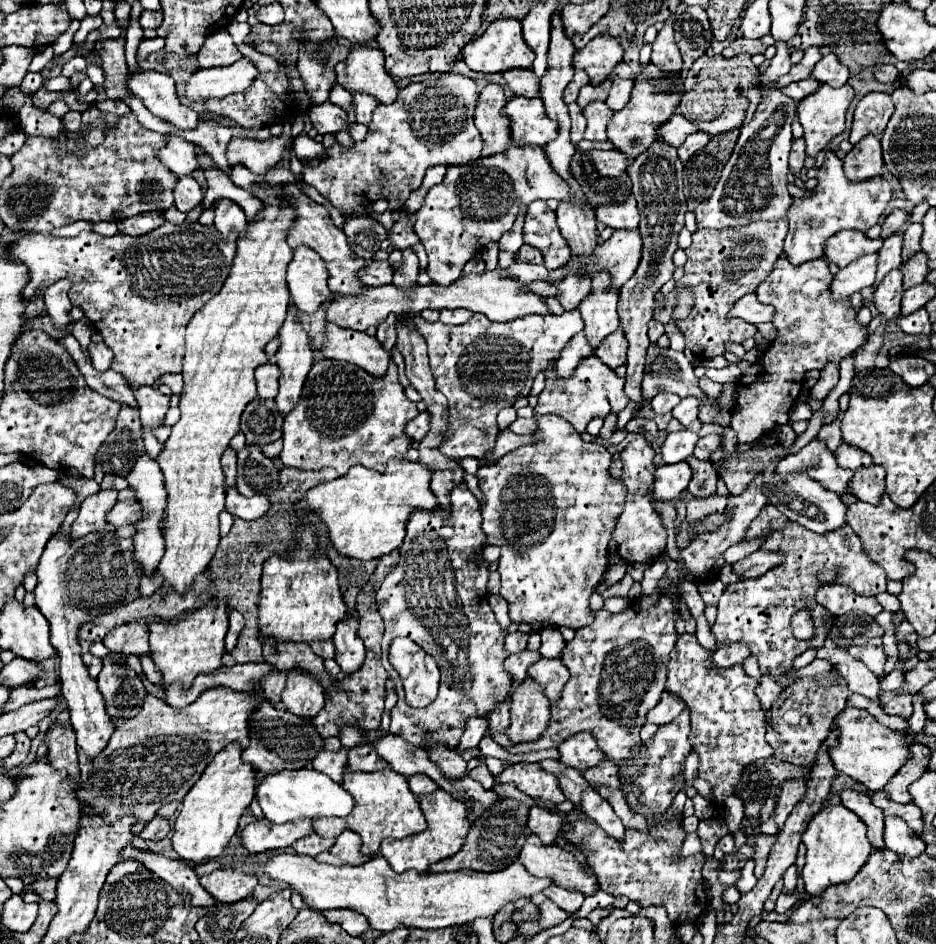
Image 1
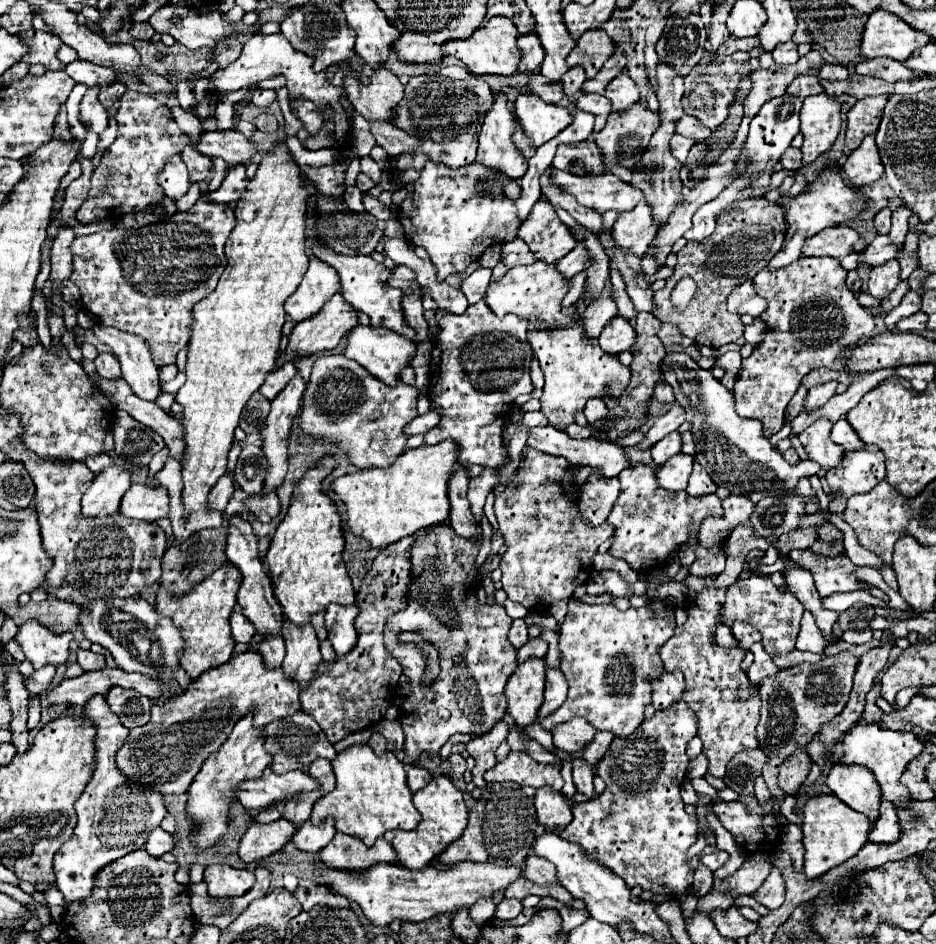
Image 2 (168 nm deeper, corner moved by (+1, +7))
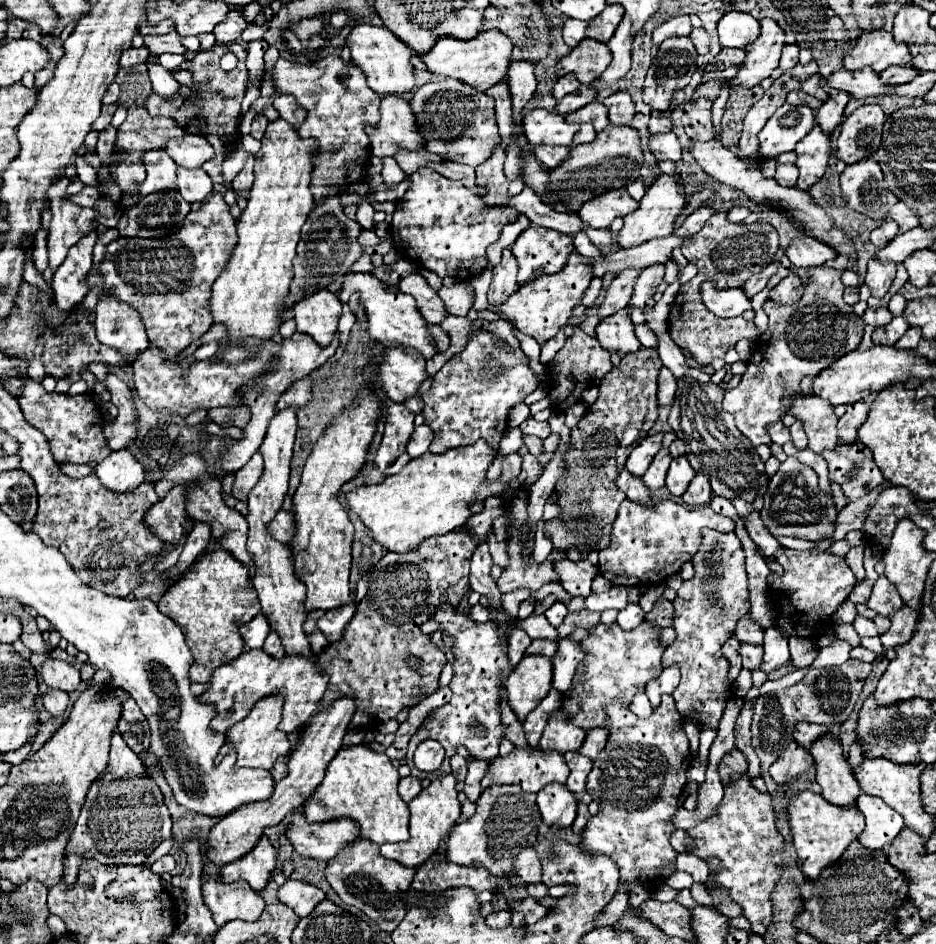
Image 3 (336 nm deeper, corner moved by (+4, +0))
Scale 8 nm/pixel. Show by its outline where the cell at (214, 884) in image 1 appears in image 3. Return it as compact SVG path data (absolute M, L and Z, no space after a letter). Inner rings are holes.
M204 880L202 884L204 904L214 916L218 926L224 926L230 920L248 920L254 922L260 918L264 910L264 900L260 892L252 892L250 884L244 880L236 880L234 884L226 884L222 880Z

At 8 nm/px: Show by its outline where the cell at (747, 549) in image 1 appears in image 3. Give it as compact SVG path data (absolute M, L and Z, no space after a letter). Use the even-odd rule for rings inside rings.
M786 458L780 464L778 472L772 476L768 492L764 496L764 508L760 512L762 522L776 538L792 536L802 540L820 540L830 536L836 514L838 510L826 500L826 494L818 488L818 474L810 466L800 464L796 458Z

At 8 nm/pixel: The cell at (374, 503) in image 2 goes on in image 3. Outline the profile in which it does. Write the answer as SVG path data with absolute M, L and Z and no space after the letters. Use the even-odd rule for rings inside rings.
M478 440L470 446L450 448L444 454L426 454L410 460L398 474L386 476L384 482L374 486L358 486L346 494L348 508L364 522L372 532L374 540L390 552L406 552L418 546L428 536L448 534L464 526L466 518L472 514L470 504L474 500L484 502L490 496L502 494L508 480L520 474L520 456L512 454L506 458L502 468L502 484L484 484L488 464L494 458L494 450Z

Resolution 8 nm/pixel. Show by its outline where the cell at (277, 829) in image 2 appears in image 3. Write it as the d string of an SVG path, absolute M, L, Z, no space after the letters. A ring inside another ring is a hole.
M262 836L256 848L252 848L246 856L230 864L224 864L220 878L224 882L236 882L242 878L258 892L266 888L270 872L274 870L274 864L276 864L276 848L266 836Z

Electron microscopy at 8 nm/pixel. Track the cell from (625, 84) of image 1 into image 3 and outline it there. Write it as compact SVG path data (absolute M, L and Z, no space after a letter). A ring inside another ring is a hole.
M626 90L610 94L608 98L604 98L602 104L608 108L612 124L626 126L634 118L634 112L636 112L634 110L634 102L632 102L632 96Z

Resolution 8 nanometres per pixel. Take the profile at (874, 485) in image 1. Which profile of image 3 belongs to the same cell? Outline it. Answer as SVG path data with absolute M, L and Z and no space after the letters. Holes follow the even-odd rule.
M854 442L850 446L848 444L838 444L834 450L826 450L822 456L828 462L830 482L838 482L848 500L858 500L858 498L866 496L870 490L874 490L876 486L880 486L884 482L880 468L872 460L872 452L860 442Z

